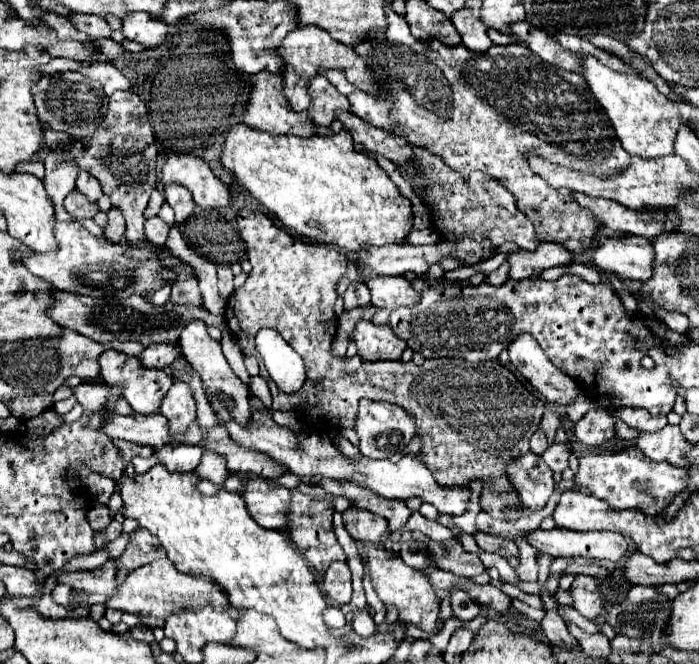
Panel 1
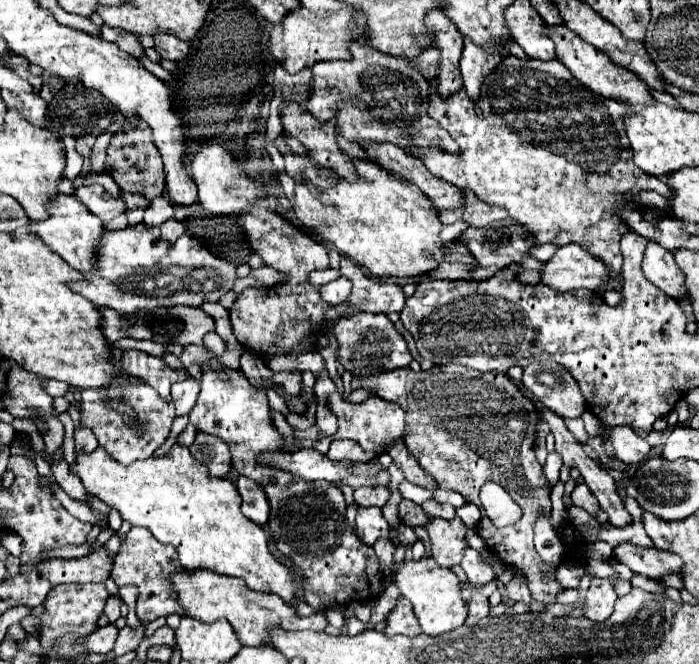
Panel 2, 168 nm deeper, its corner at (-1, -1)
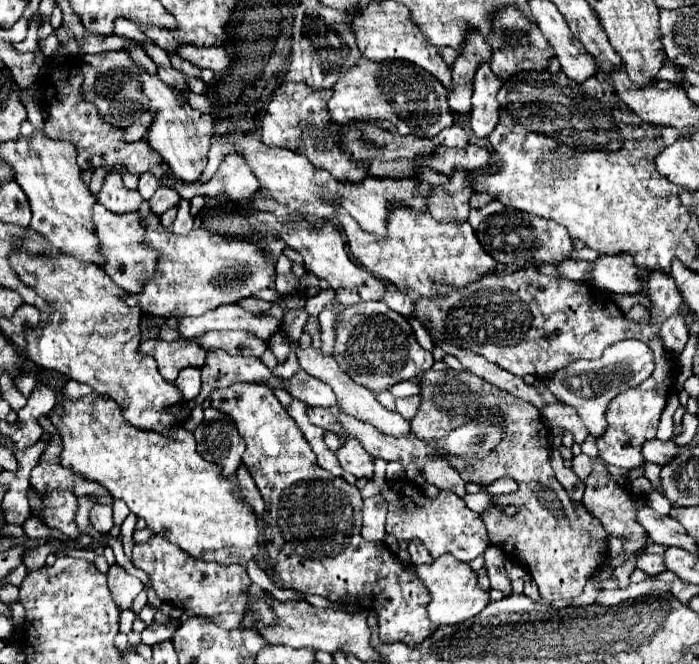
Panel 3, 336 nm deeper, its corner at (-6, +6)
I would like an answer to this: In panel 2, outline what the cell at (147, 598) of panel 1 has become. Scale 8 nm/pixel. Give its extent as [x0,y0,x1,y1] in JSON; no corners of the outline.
[170,569,328,647]

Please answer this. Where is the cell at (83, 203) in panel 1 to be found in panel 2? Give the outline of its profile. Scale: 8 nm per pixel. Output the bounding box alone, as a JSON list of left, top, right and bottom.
[76,183,124,221]

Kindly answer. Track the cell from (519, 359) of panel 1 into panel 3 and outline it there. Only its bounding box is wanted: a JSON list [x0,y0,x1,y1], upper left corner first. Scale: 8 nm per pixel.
[543,338,653,438]

